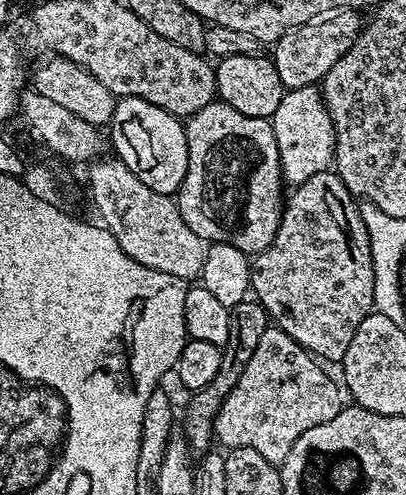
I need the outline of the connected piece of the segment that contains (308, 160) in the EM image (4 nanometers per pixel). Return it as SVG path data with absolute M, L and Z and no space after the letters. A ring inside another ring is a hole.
M318 87L284 91L281 106L277 106L269 119L277 138L283 178L288 185L301 185L313 178L313 174L328 171L332 167L335 158L335 127L323 104L323 93Z

